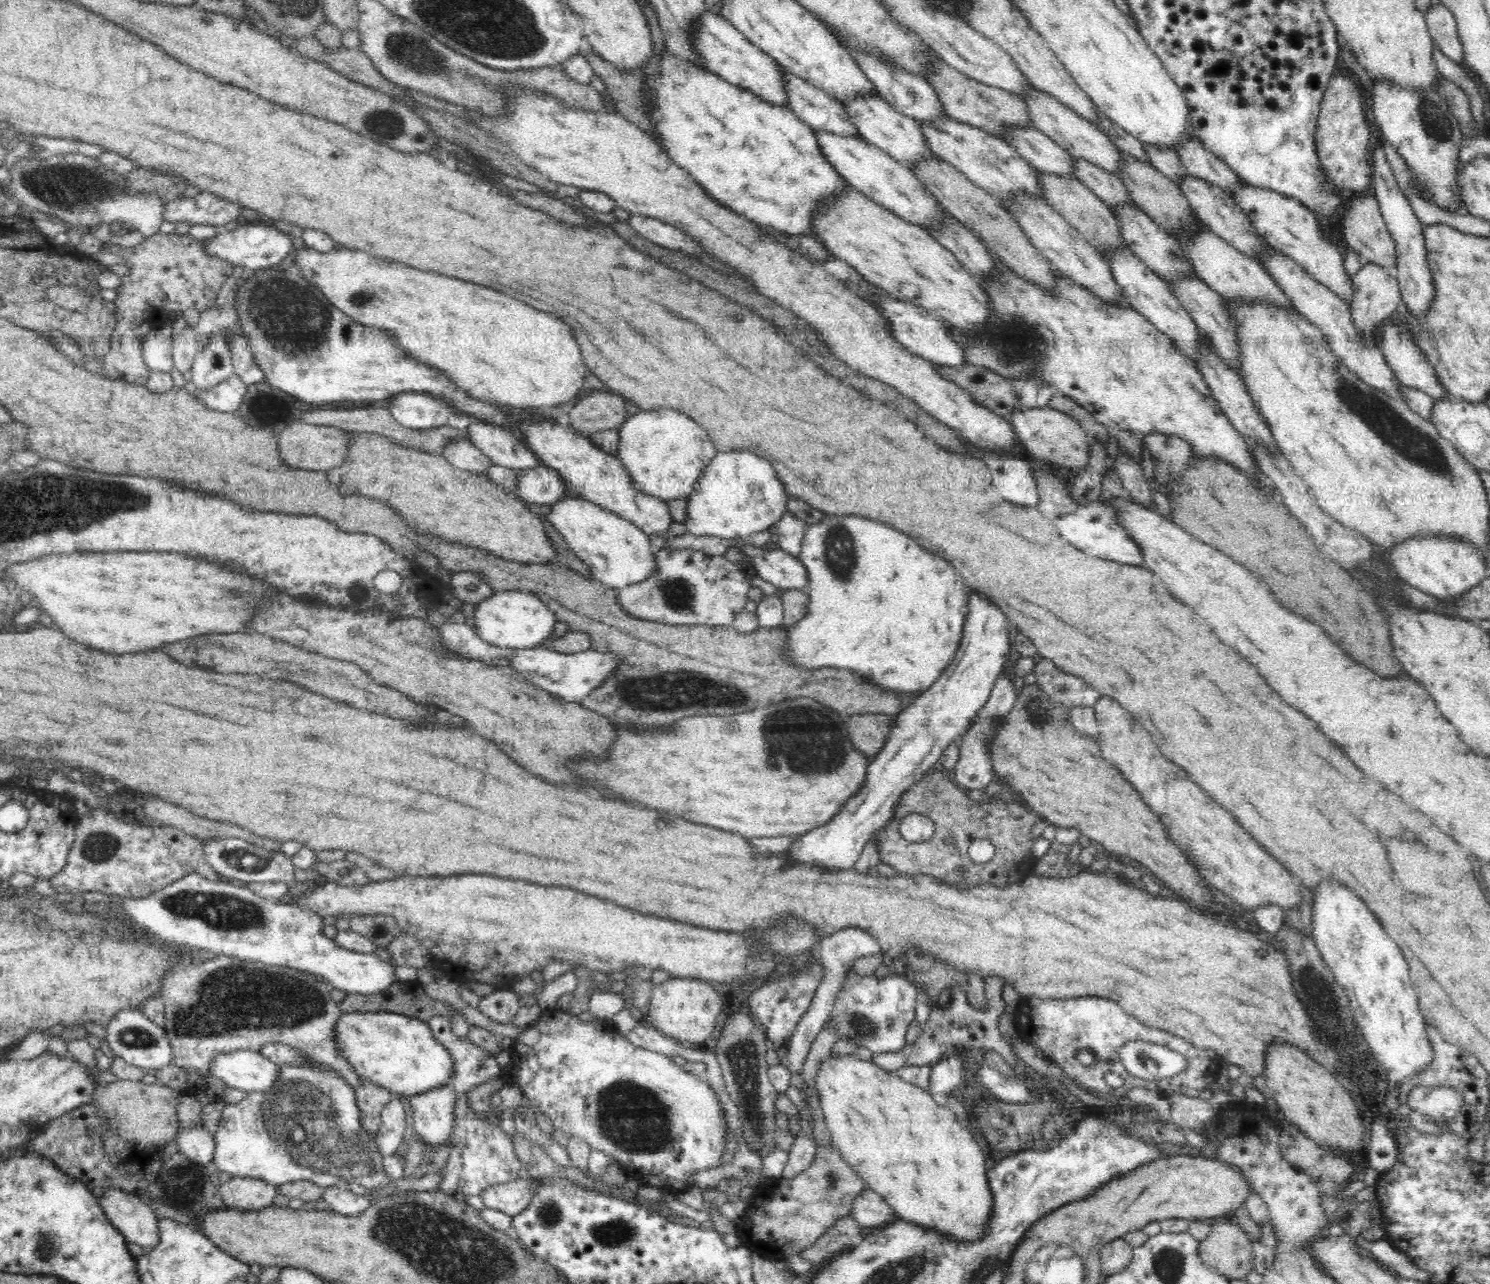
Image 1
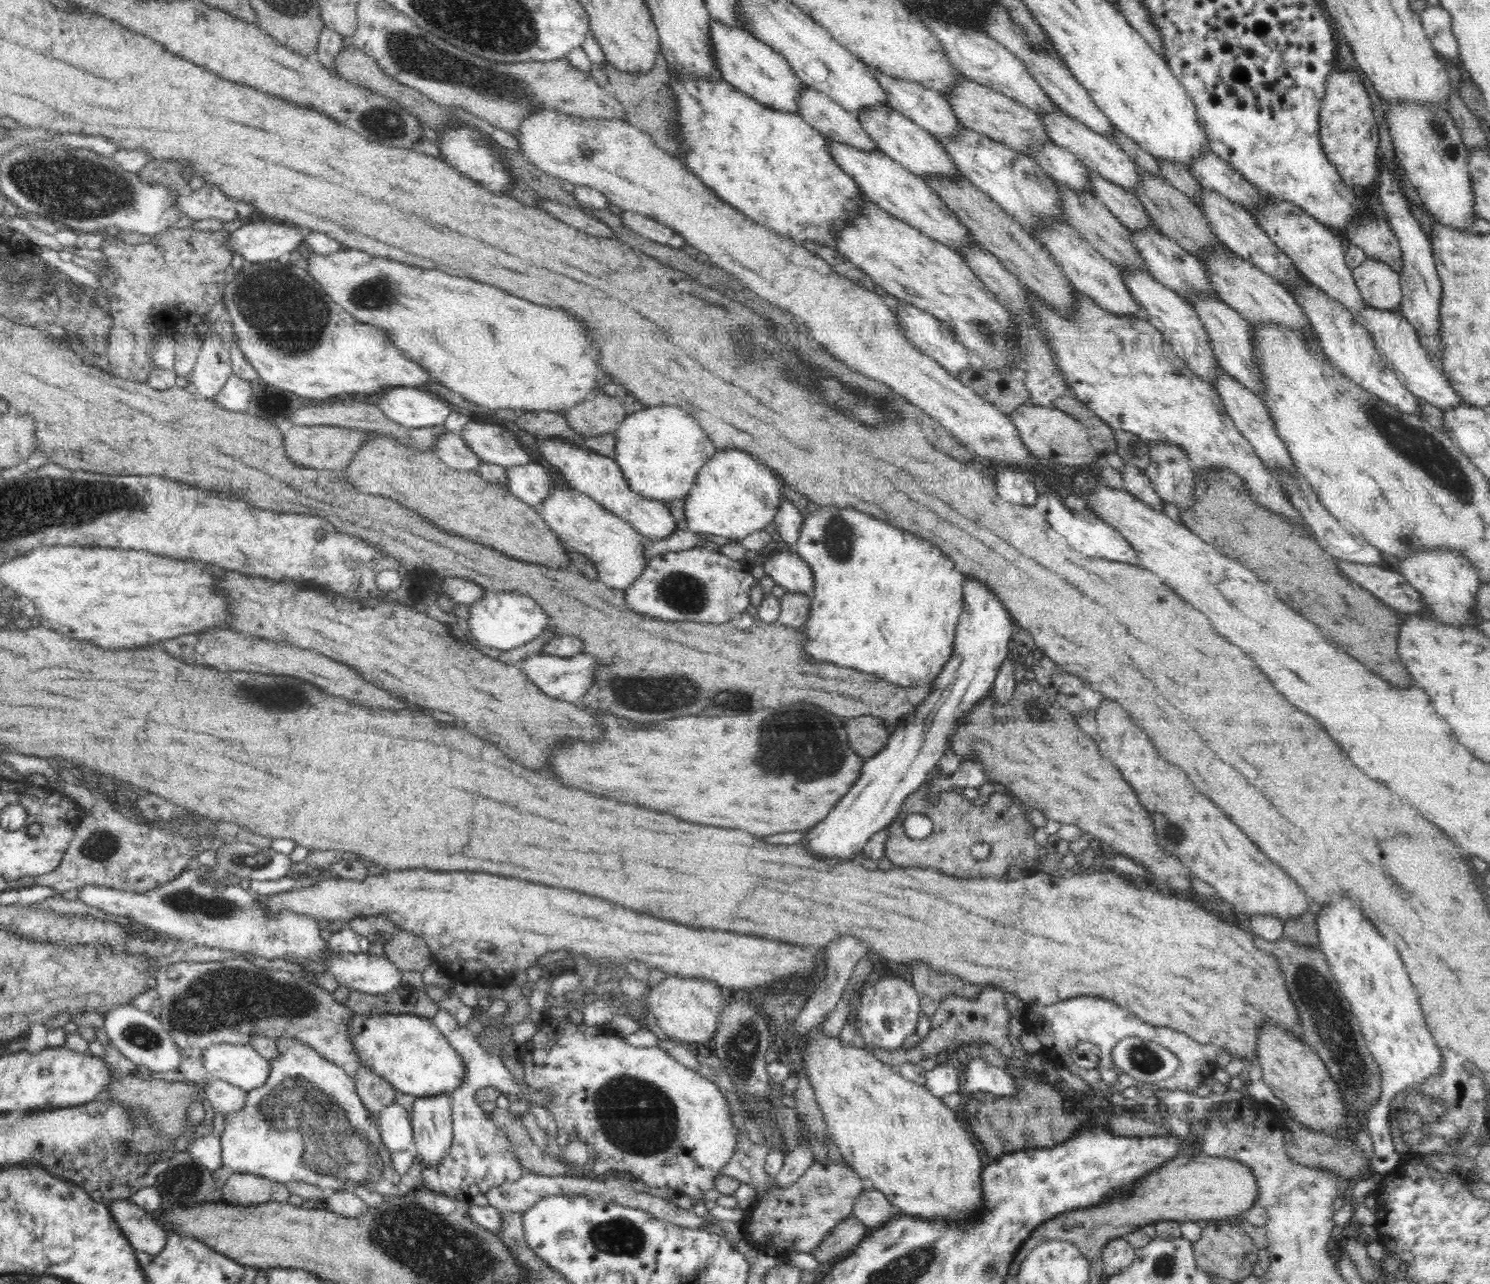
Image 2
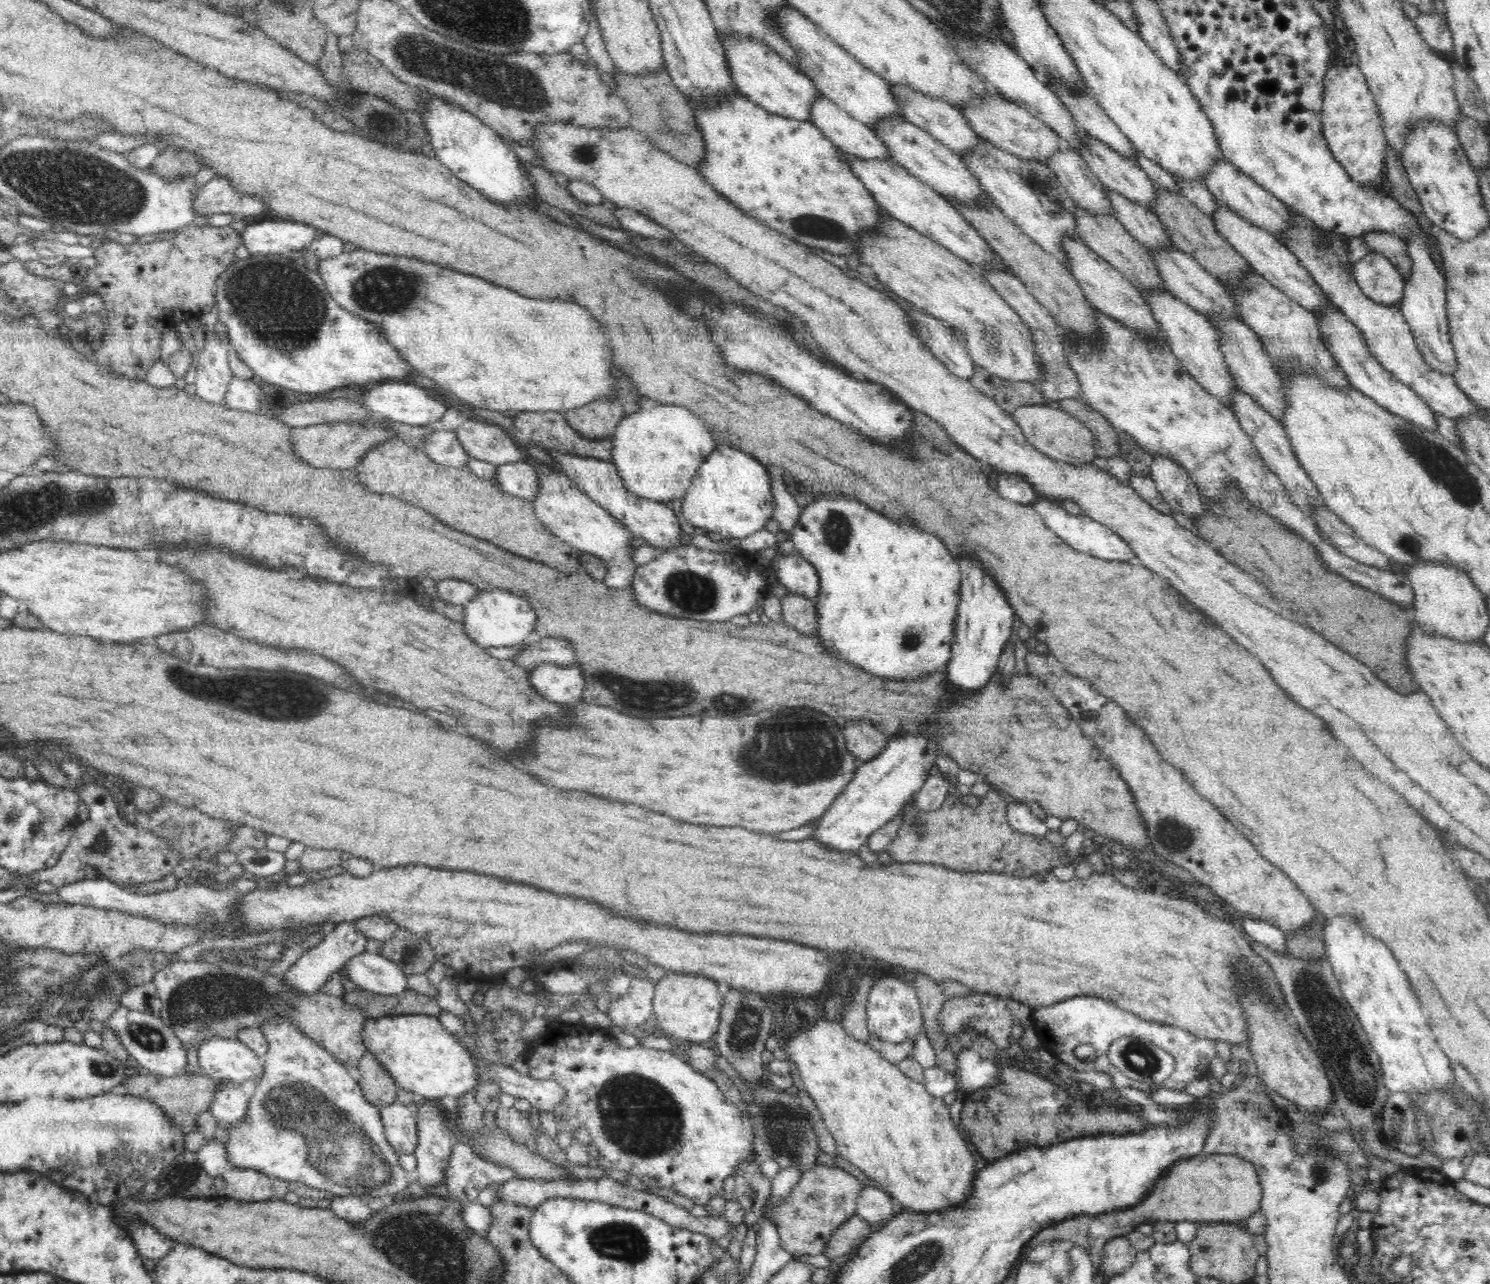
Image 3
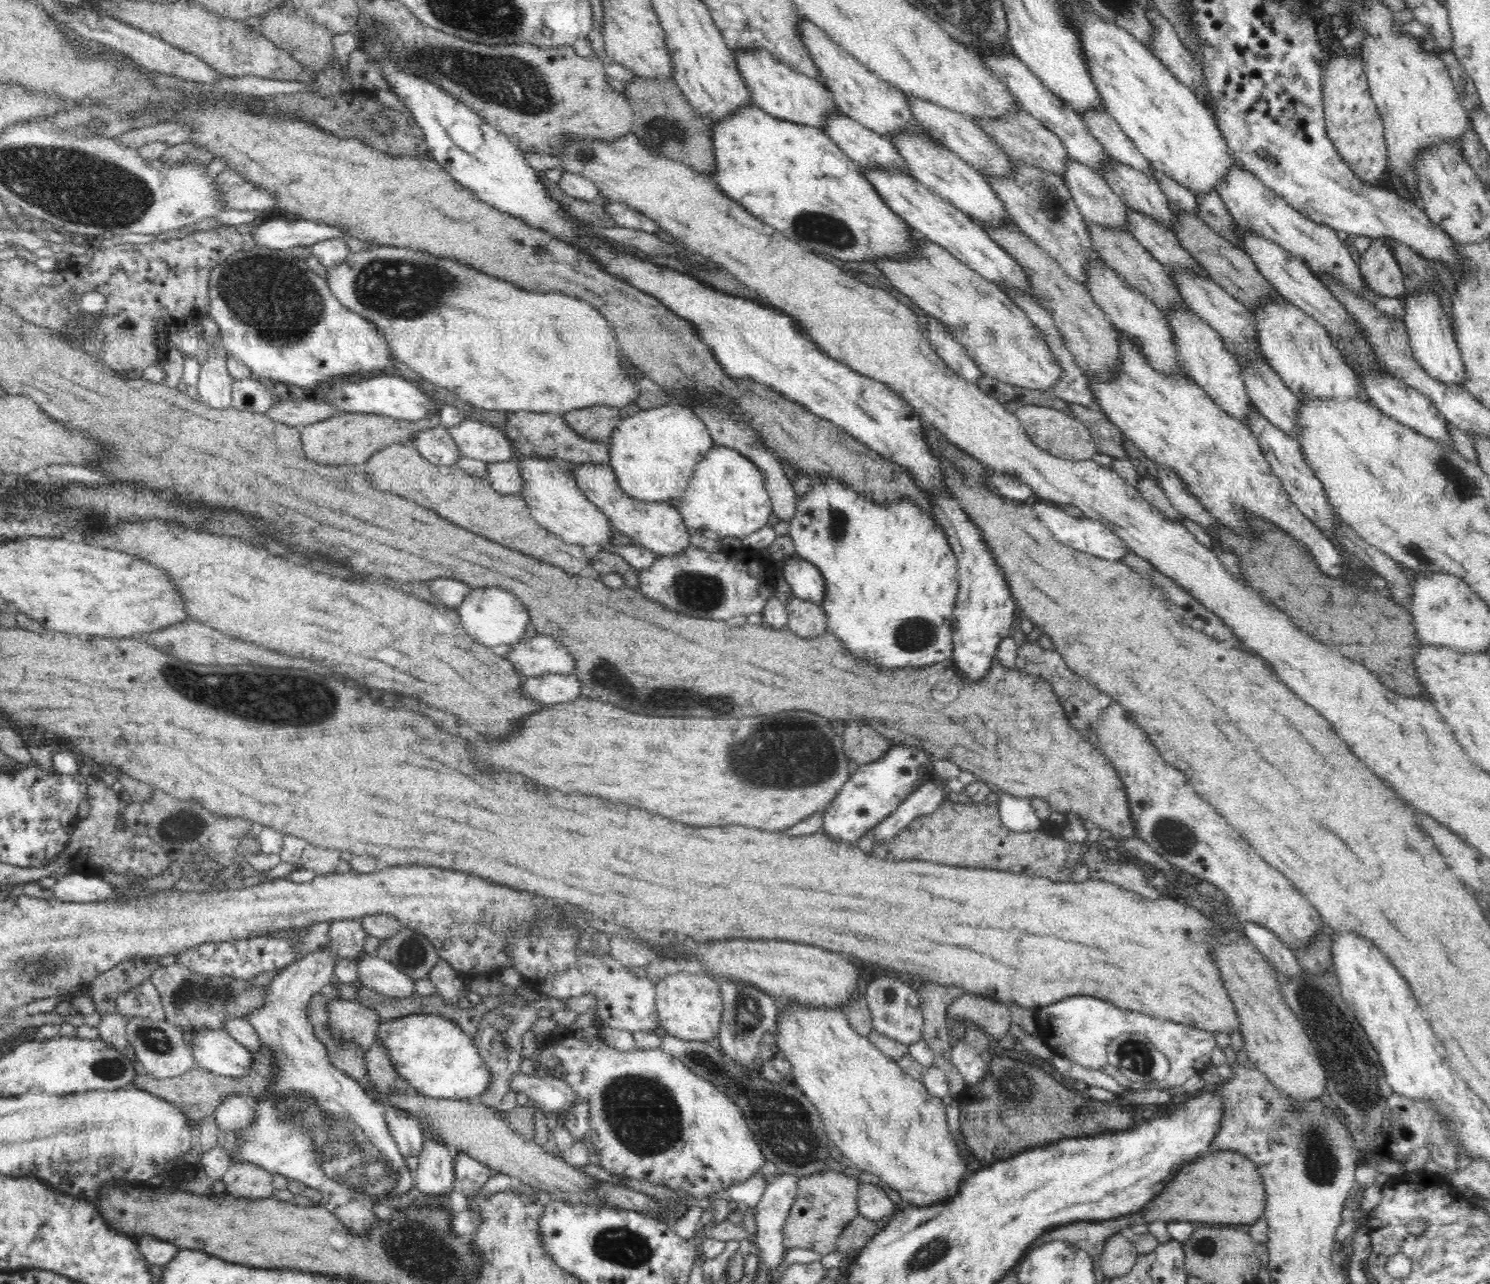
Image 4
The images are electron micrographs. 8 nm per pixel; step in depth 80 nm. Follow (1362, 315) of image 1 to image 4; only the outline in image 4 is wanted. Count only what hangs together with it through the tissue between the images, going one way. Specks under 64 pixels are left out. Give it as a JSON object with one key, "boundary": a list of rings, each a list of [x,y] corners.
{"boundary":[[[1381,238],[1372,240],[1370,247],[1360,254],[1361,276],[1376,295],[1403,298],[1403,273],[1390,248]]]}

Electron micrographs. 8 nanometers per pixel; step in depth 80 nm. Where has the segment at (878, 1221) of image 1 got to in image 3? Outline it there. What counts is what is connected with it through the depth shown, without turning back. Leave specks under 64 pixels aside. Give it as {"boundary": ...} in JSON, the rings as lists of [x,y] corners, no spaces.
{"boundary":[[[863,1187],[856,1202],[856,1215],[870,1225],[889,1220],[894,1213],[892,1197],[878,1187]]]}

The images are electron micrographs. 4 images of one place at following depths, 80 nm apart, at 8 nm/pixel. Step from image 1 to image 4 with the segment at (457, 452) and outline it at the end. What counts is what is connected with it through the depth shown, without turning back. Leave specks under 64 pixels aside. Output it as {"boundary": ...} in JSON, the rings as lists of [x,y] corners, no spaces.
{"boundary":[[[442,425],[420,431],[410,444],[435,465],[454,465],[462,457],[451,434]]]}

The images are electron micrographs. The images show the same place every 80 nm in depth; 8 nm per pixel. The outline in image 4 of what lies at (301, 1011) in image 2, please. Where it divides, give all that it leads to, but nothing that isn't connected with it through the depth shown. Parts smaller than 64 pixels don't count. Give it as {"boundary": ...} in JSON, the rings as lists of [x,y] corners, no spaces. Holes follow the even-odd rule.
{"boundary":[[[172,962],[161,966],[150,976],[151,983],[163,999],[165,1019],[182,1030],[188,1028],[194,1034],[200,1029],[225,1030],[225,1024],[232,1018],[247,1019],[247,1014],[264,1004],[265,987],[252,987],[251,980],[208,979],[192,973],[184,966]],[[328,999],[328,1025],[330,1033],[342,1041],[354,1041],[367,1051],[375,1042],[380,1022],[380,1015],[370,1007],[356,1000]]]}

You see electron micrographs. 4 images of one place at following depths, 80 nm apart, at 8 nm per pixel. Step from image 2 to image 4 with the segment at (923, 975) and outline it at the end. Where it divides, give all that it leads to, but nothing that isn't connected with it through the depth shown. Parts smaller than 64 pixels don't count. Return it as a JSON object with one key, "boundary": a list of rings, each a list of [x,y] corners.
{"boundary":[[[923,980],[917,992],[922,1003],[921,1007],[923,1012],[923,1029],[921,1040],[923,1040],[934,1051],[933,1065],[936,1068],[943,1070],[947,1074],[949,1094],[956,1098],[958,1094],[962,1093],[966,1084],[964,1084],[964,1077],[962,1077],[960,1074],[956,1074],[957,1068],[951,1059],[950,1038],[948,1036],[948,1028],[944,1024],[944,1020],[947,1018],[946,1008],[950,1006],[954,1000],[965,994],[964,989],[963,987],[939,985]]]}

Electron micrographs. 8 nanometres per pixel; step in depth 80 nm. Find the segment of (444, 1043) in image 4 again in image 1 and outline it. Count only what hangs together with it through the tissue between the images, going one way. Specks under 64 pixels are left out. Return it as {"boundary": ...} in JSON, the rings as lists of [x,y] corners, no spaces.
{"boundary":[[[382,1010],[348,1012],[334,1028],[338,1053],[356,1069],[362,1079],[388,1089],[392,1094],[410,1097],[451,1083],[455,1060],[436,1040],[428,1023],[418,1018]]]}

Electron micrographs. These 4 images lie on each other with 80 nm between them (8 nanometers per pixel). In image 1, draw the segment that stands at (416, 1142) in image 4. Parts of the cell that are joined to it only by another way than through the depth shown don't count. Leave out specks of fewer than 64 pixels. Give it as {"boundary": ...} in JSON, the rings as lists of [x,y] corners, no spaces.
{"boundary":[[[392,1094],[390,1102],[381,1110],[381,1125],[374,1137],[384,1157],[394,1155],[404,1142],[406,1110],[400,1100],[401,1097],[402,1095]]]}

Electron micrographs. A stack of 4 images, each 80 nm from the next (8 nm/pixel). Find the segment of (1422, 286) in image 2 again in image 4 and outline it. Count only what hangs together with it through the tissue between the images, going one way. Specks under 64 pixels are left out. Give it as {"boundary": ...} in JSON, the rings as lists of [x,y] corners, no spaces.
{"boundary":[[[1422,292],[1422,294],[1412,294],[1412,296],[1405,295],[1402,300],[1404,302],[1403,321],[1414,358],[1434,380],[1463,387],[1466,367],[1460,357],[1460,350],[1455,342],[1450,320],[1445,315],[1441,296],[1433,292]]]}

